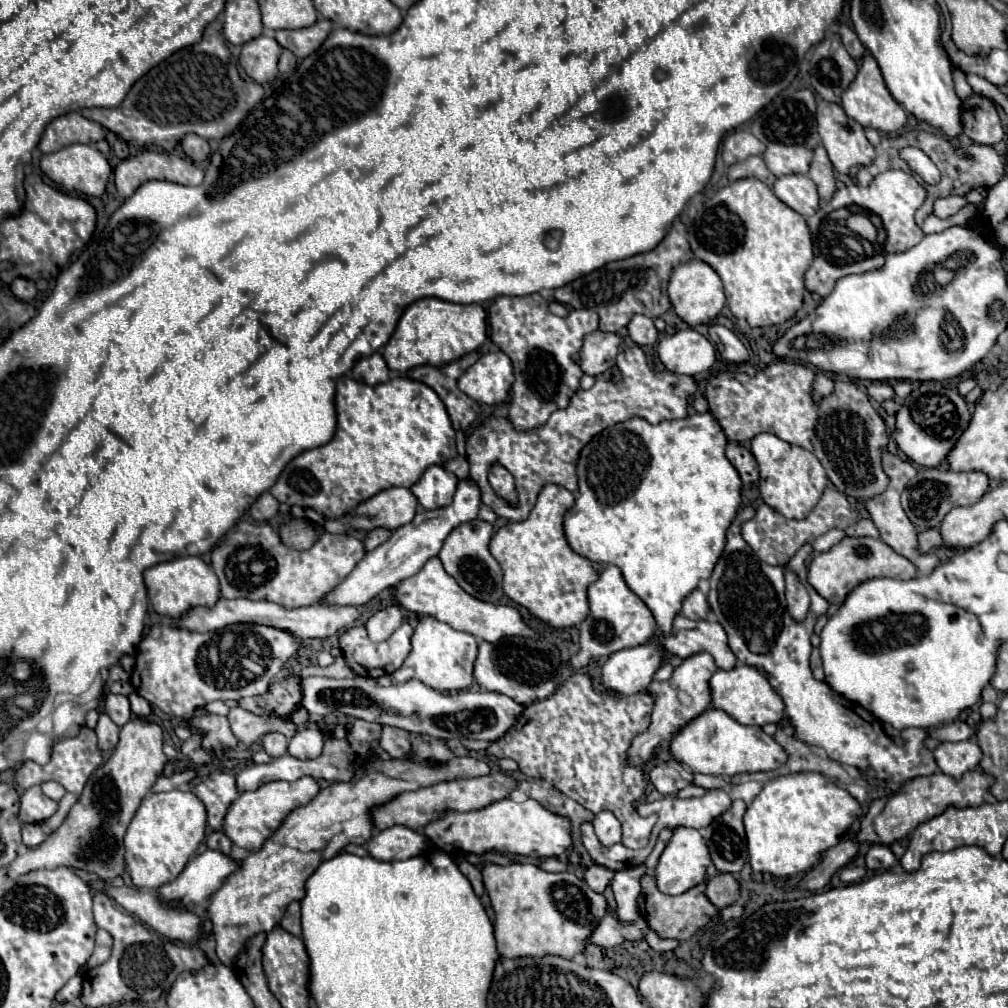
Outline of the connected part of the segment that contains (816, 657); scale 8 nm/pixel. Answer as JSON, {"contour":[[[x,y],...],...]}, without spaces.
{"contour":[[[812,636],[810,668],[812,668],[812,674],[814,674],[816,680],[822,680],[822,678],[824,678],[824,672],[822,672],[822,660],[820,660],[820,654],[818,654],[818,636]]]}

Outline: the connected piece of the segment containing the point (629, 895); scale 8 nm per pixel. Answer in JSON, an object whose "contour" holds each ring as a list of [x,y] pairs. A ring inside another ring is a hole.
{"contour":[[[640,864],[640,866],[620,870],[614,874],[612,890],[614,890],[616,904],[618,904],[616,912],[622,922],[634,922],[638,918],[636,900],[640,894],[640,878],[644,876],[644,872],[646,872],[646,866]]]}

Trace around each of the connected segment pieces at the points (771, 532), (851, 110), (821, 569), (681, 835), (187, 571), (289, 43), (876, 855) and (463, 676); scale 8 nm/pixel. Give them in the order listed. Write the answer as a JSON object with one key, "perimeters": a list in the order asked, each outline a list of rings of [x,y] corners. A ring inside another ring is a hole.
{"perimeters":[[[[826,488],[820,502],[816,504],[816,508],[804,520],[786,520],[782,514],[778,514],[770,506],[766,506],[766,504],[758,506],[756,516],[742,526],[742,536],[750,544],[750,548],[760,556],[760,560],[764,560],[772,566],[784,566],[802,544],[814,542],[816,536],[822,536],[832,528],[844,530],[844,528],[856,524],[856,520],[858,520],[858,514],[852,510],[846,496],[842,492],[838,492],[836,488]]],[[[866,54],[862,58],[862,64],[860,64],[856,80],[842,94],[842,106],[844,106],[844,112],[850,118],[860,122],[864,128],[874,128],[878,132],[894,132],[894,130],[902,128],[906,124],[906,120],[908,120],[908,112],[892,98],[890,90],[884,84],[884,78],[882,78],[882,72],[878,68],[878,62],[870,54]]],[[[842,538],[842,542],[832,546],[828,552],[818,554],[808,568],[808,582],[812,584],[812,588],[822,598],[826,598],[830,604],[836,604],[836,606],[844,602],[844,598],[848,596],[852,588],[856,588],[860,582],[866,582],[874,576],[912,580],[918,576],[918,570],[908,558],[894,552],[880,538]]],[[[674,828],[672,830],[672,838],[666,844],[660,862],[656,866],[656,882],[660,892],[664,894],[682,894],[686,890],[690,890],[692,886],[704,882],[706,876],[706,868],[710,864],[710,854],[708,854],[708,846],[704,842],[704,838],[700,836],[698,830],[694,828]]],[[[198,556],[174,558],[162,564],[156,564],[144,572],[144,582],[148,588],[148,600],[156,614],[178,620],[182,614],[196,606],[212,608],[220,598],[220,584],[212,568]]],[[[320,18],[316,24],[300,30],[278,30],[274,38],[280,42],[282,48],[288,48],[298,58],[306,58],[308,54],[316,52],[320,44],[328,38],[332,30],[332,22],[326,18]]],[[[874,844],[866,852],[866,868],[874,870],[874,872],[884,872],[884,870],[892,868],[894,864],[896,864],[896,858],[888,846]]],[[[424,616],[424,618],[420,618],[420,622],[410,638],[410,644],[412,644],[412,650],[406,656],[404,664],[390,674],[390,678],[394,682],[406,682],[406,680],[416,678],[416,680],[424,682],[426,686],[440,690],[440,692],[468,690],[472,686],[472,682],[474,682],[472,668],[474,668],[474,660],[478,654],[478,640],[472,634],[454,630],[452,626],[440,622],[432,616]]]]}

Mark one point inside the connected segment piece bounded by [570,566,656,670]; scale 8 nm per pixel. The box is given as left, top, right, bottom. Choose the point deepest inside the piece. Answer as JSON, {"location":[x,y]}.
{"location":[618,619]}

